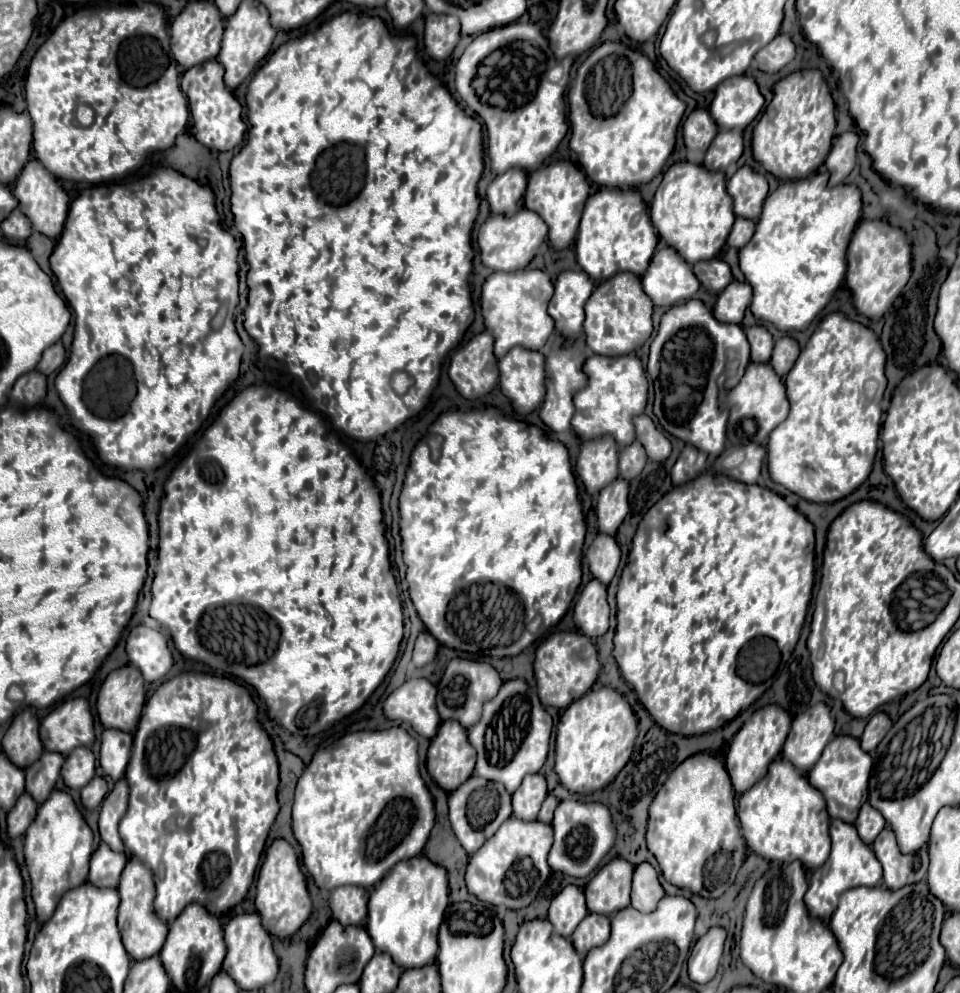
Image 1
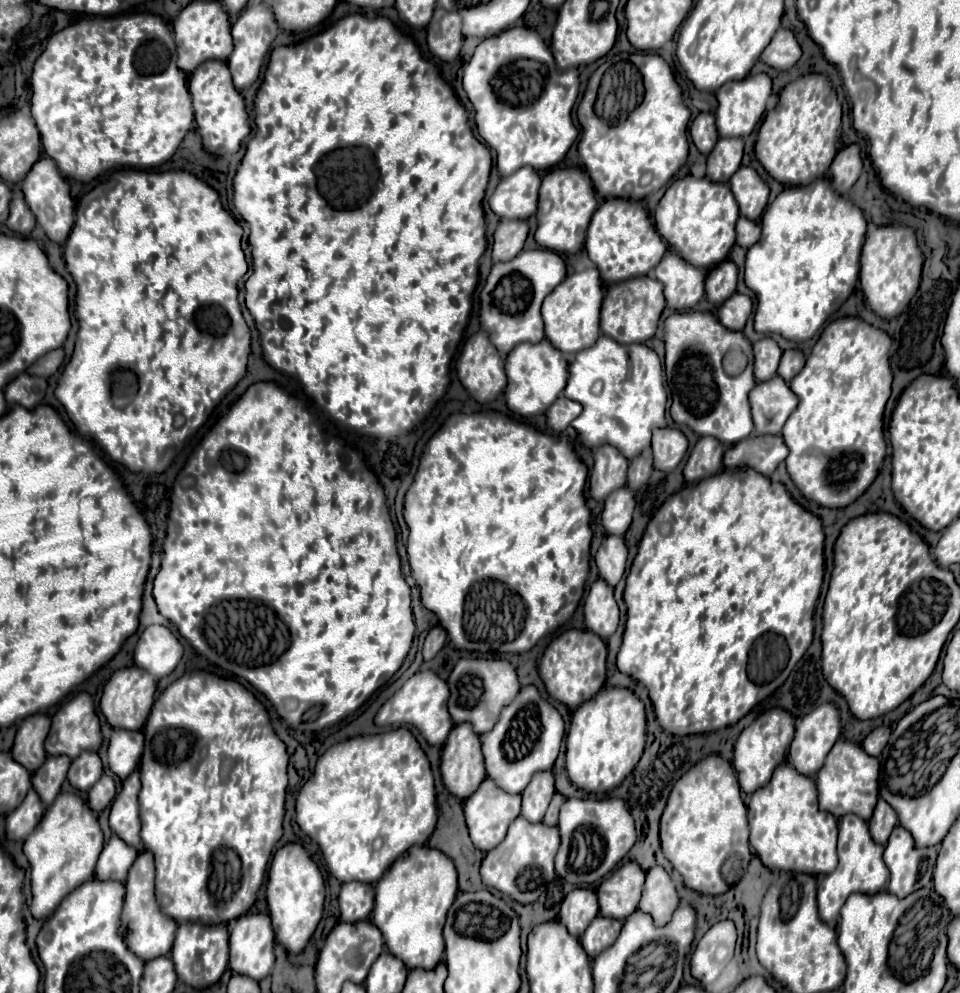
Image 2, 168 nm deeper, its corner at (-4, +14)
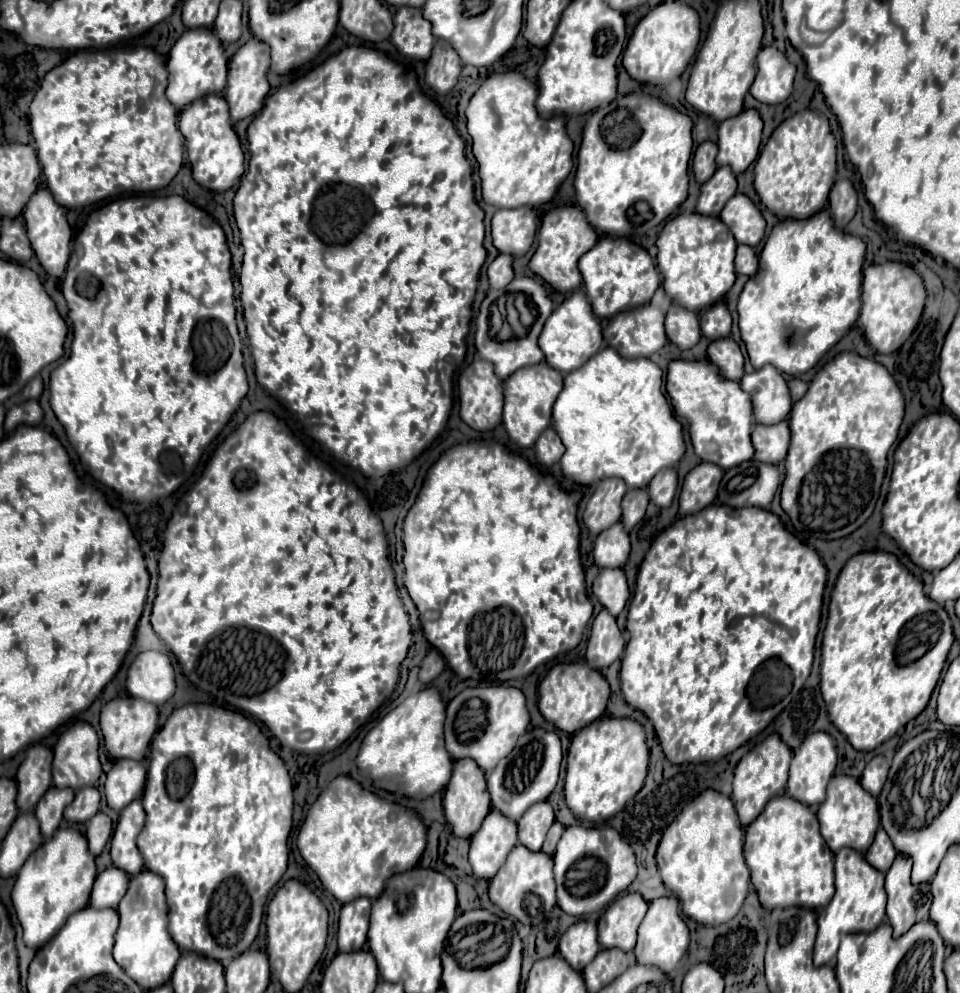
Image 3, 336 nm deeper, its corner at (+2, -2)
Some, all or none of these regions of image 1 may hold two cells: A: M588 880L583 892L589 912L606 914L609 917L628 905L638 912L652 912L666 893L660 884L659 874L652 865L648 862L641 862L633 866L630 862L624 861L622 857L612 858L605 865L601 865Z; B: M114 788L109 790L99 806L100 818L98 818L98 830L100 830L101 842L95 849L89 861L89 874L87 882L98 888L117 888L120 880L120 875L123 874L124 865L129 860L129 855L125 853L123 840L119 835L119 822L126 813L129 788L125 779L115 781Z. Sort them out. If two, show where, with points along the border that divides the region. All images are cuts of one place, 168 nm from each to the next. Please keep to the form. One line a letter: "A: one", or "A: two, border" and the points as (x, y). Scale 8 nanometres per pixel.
A: two, border (635, 866), (630, 882), (631, 904)
B: two, border (102, 841), (111, 849), (124, 852)

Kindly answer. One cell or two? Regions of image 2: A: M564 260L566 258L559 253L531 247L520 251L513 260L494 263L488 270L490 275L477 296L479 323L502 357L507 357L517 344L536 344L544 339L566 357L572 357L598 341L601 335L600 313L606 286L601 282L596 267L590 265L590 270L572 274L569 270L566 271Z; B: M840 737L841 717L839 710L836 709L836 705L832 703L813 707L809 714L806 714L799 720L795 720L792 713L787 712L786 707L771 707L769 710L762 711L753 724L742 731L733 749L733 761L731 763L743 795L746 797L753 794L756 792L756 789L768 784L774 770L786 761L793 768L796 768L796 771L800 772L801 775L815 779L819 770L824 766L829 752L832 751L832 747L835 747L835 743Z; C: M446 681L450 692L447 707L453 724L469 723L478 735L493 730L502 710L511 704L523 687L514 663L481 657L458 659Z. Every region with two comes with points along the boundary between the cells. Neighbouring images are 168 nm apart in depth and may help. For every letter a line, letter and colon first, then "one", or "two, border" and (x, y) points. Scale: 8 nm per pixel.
A: two, border (569, 273), (544, 298), (541, 304), (540, 315), (544, 325), (545, 338)
B: two, border (796, 720), (794, 722), (794, 734), (786, 753), (787, 760)
C: one

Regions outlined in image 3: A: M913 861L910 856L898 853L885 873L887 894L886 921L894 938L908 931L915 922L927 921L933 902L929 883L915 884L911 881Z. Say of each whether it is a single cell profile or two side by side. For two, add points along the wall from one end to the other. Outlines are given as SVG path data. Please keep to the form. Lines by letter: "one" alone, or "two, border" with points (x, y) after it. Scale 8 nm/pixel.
A: one

